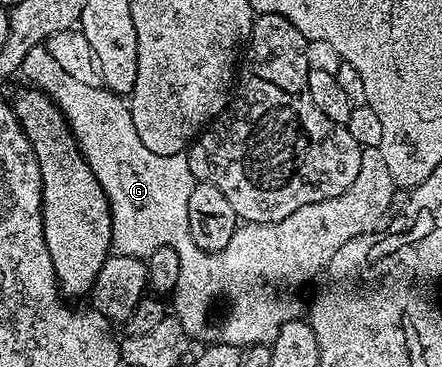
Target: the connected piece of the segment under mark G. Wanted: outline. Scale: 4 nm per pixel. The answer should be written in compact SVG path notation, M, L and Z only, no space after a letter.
M32 45L29 52L25 52L25 60L21 60L18 73L28 78L28 83L34 84L42 93L46 94L58 106L63 117L67 119L71 133L75 136L75 143L83 153L83 158L89 164L97 184L107 197L111 209L111 250L116 254L133 256L146 260L157 248L173 248L177 252L179 261L179 275L175 285L173 301L175 301L174 317L178 318L181 328L185 328L188 339L207 338L211 334L211 309L215 302L224 298L231 305L233 313L239 317L239 322L251 326L259 334L274 336L285 323L292 321L295 314L295 297L299 289L310 278L318 279L326 270L329 260L337 248L349 244L362 234L370 234L375 225L387 214L391 201L395 198L397 187L393 176L389 172L389 164L381 156L378 146L368 146L361 156L361 170L353 184L337 196L326 198L320 202L305 204L297 208L285 220L276 222L243 222L236 225L229 244L217 251L203 250L195 242L194 235L189 228L189 192L193 192L196 177L191 172L191 160L186 153L158 154L149 152L145 144L141 144L141 136L137 136L137 128L133 128L133 116L130 105L123 102L118 93L108 90L100 84L91 86L88 82L78 82L57 64L52 51L46 45Z

